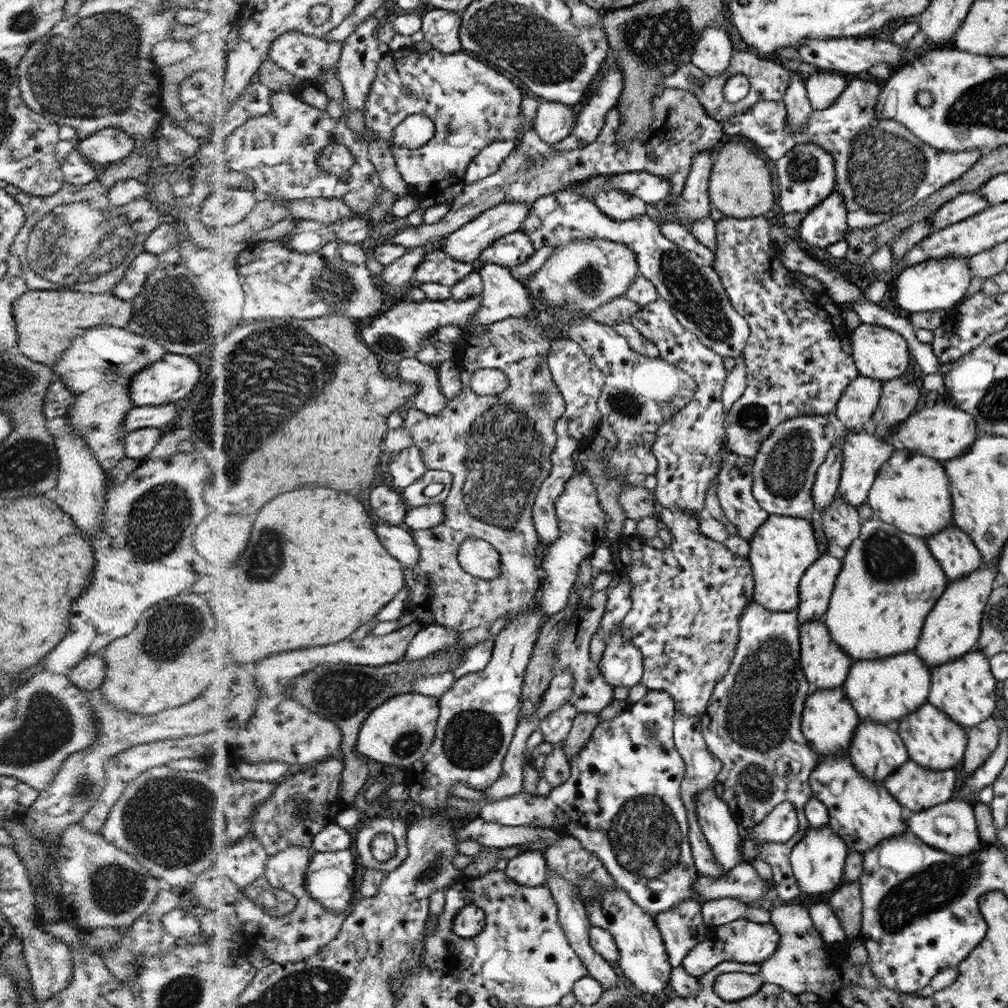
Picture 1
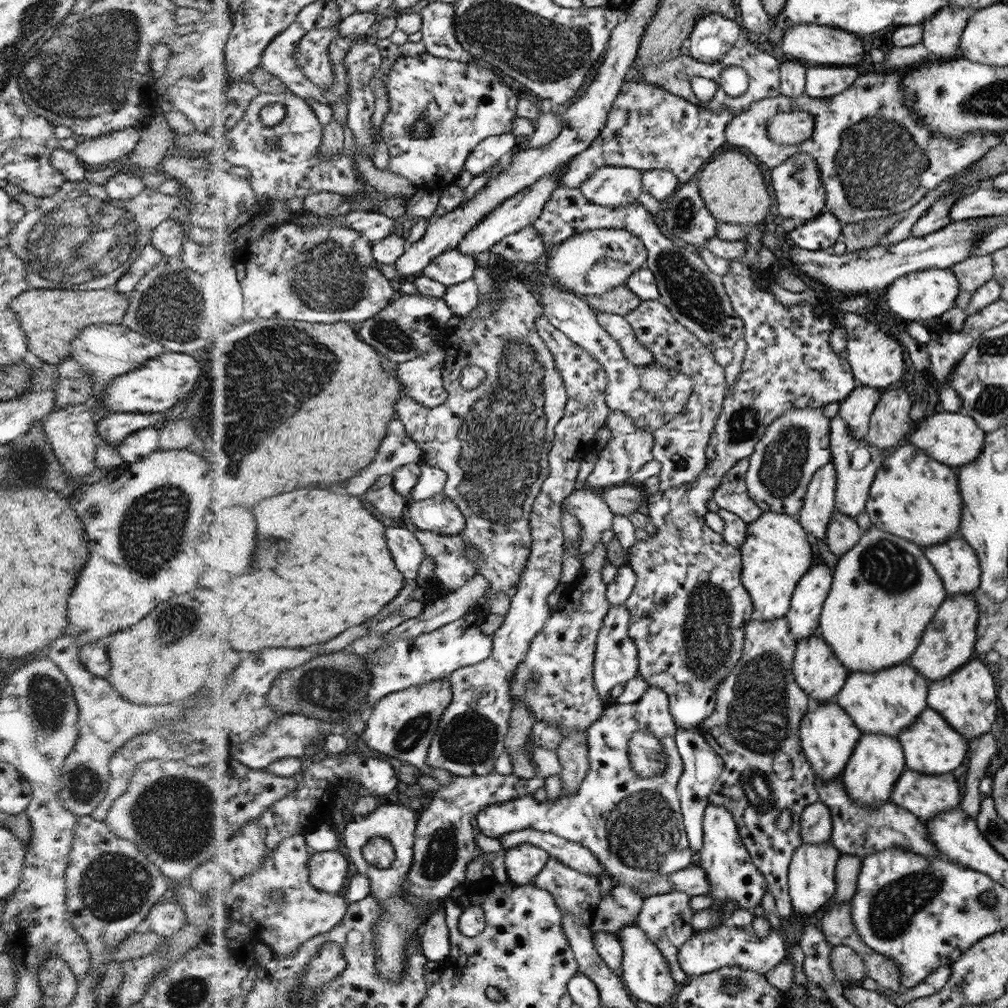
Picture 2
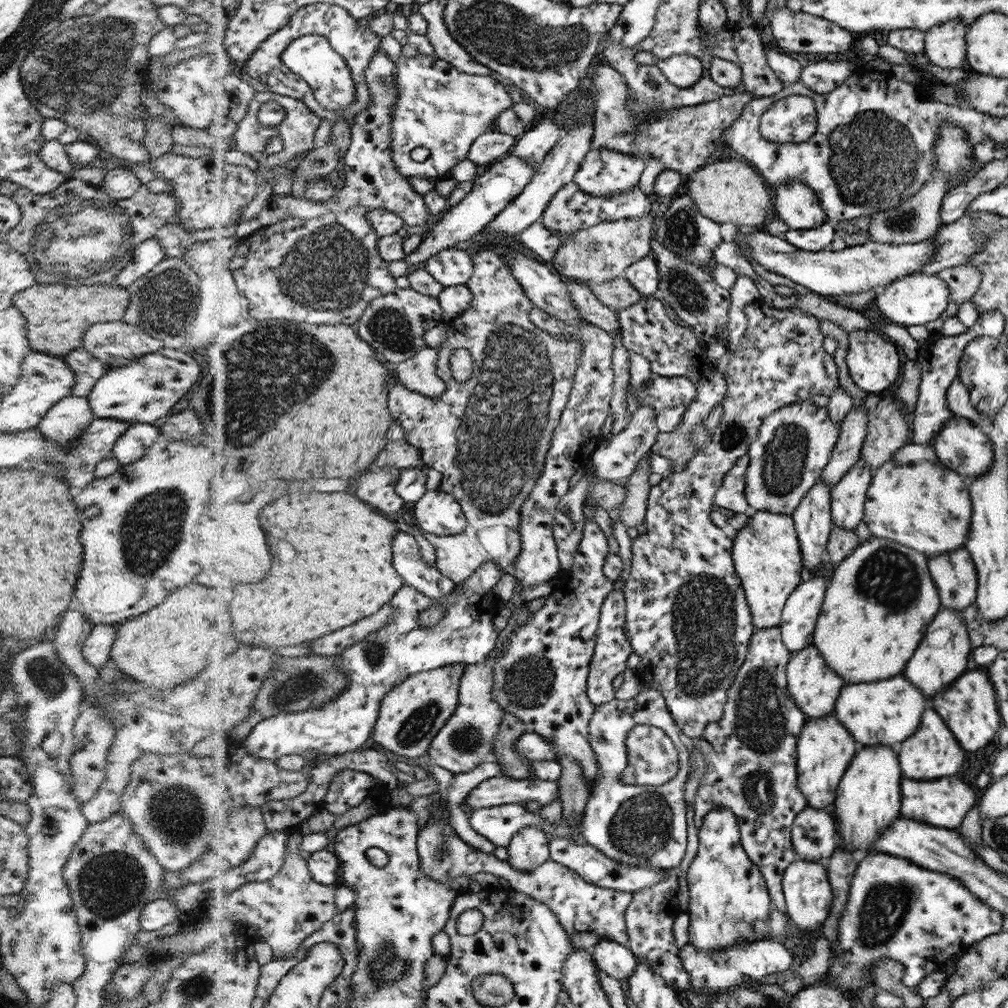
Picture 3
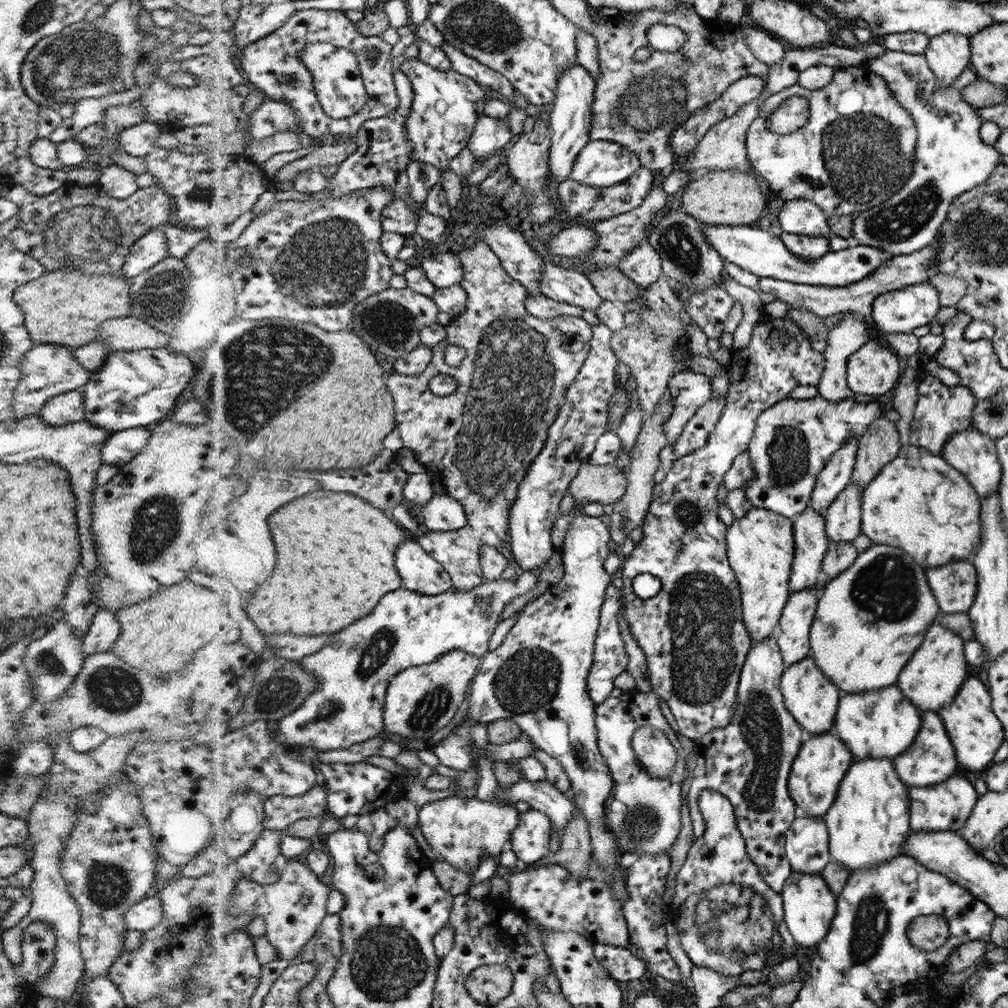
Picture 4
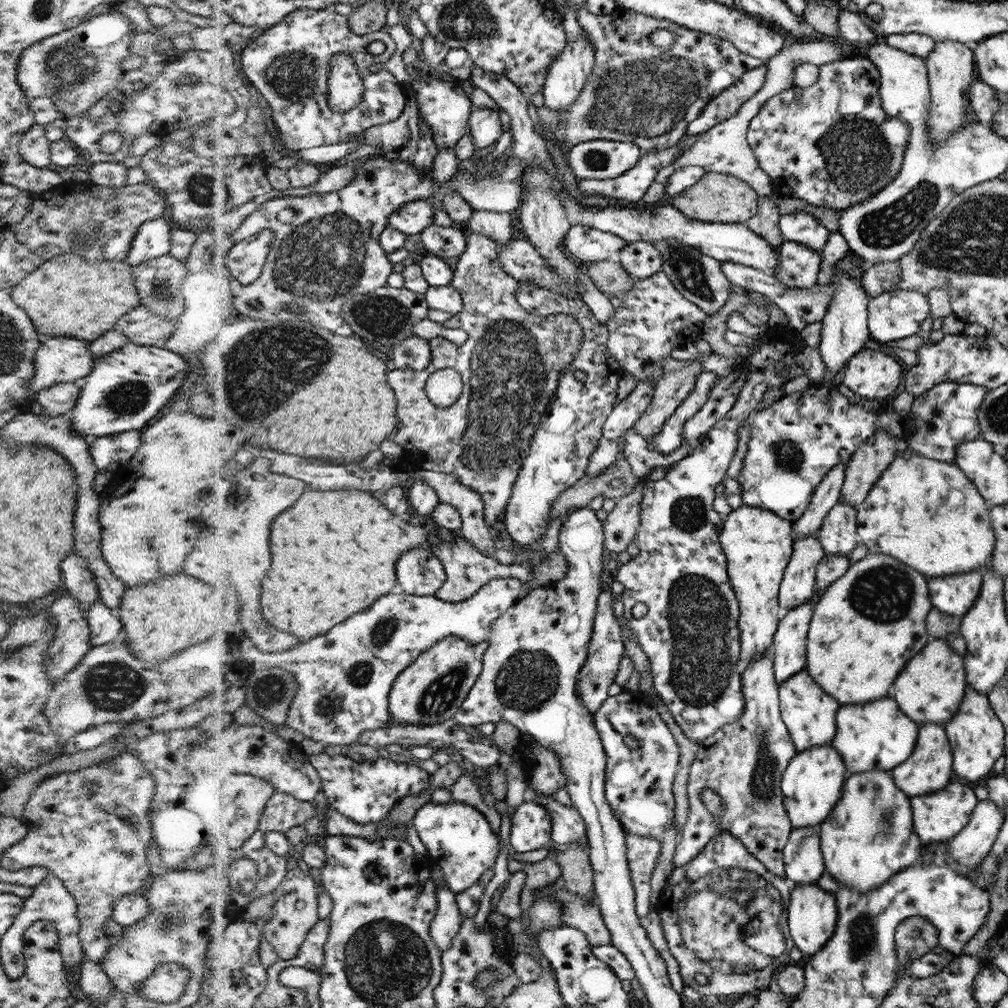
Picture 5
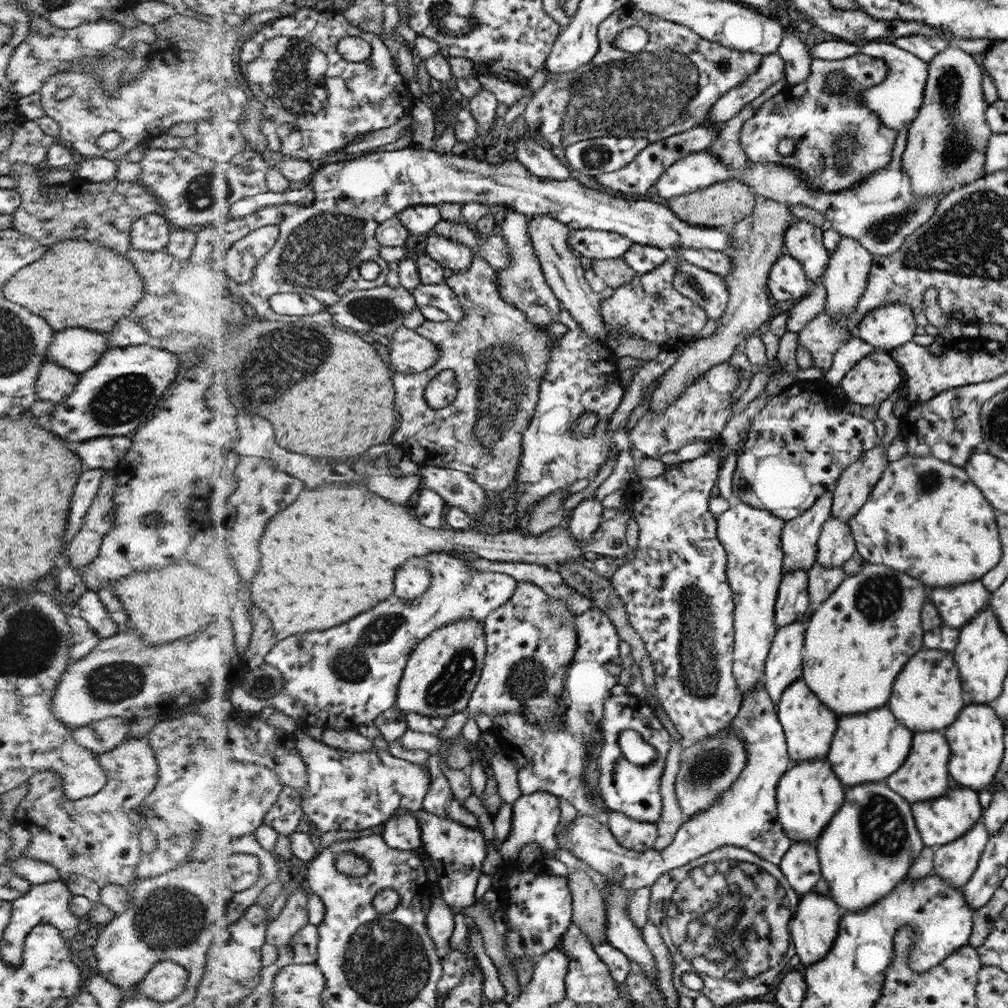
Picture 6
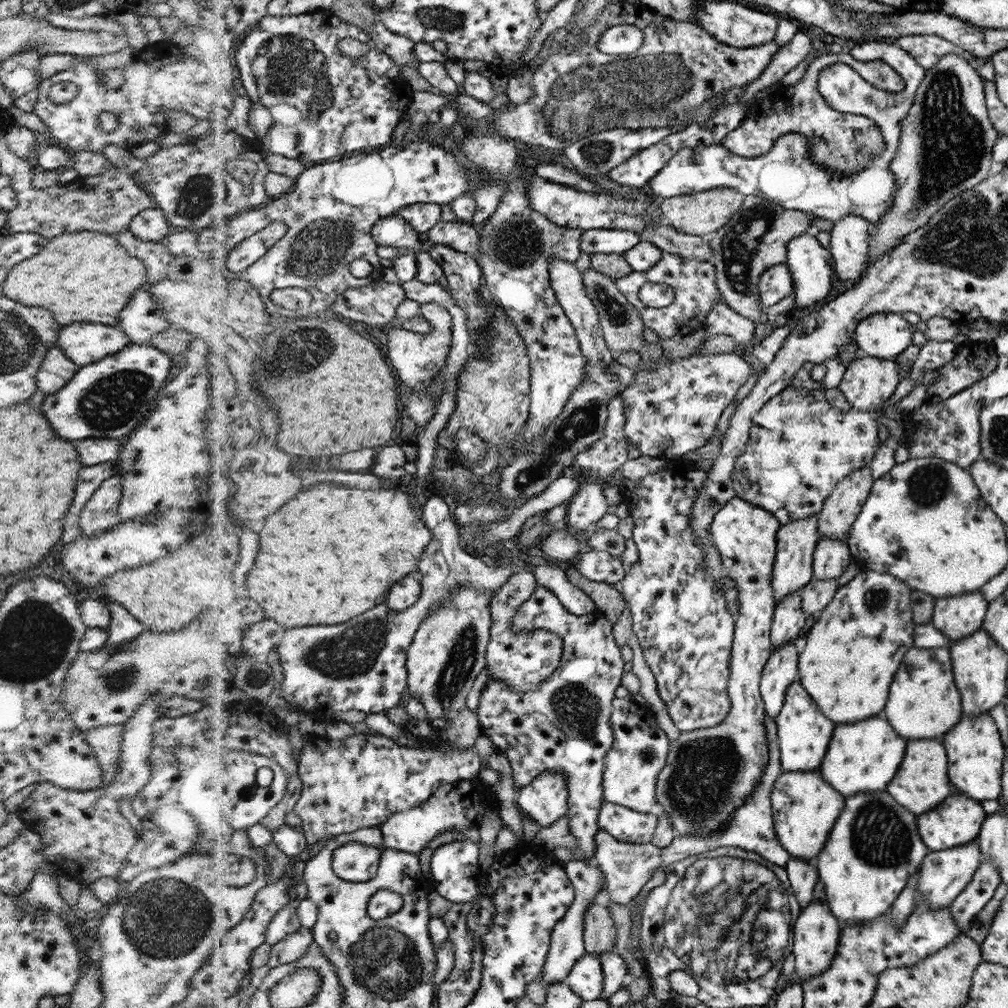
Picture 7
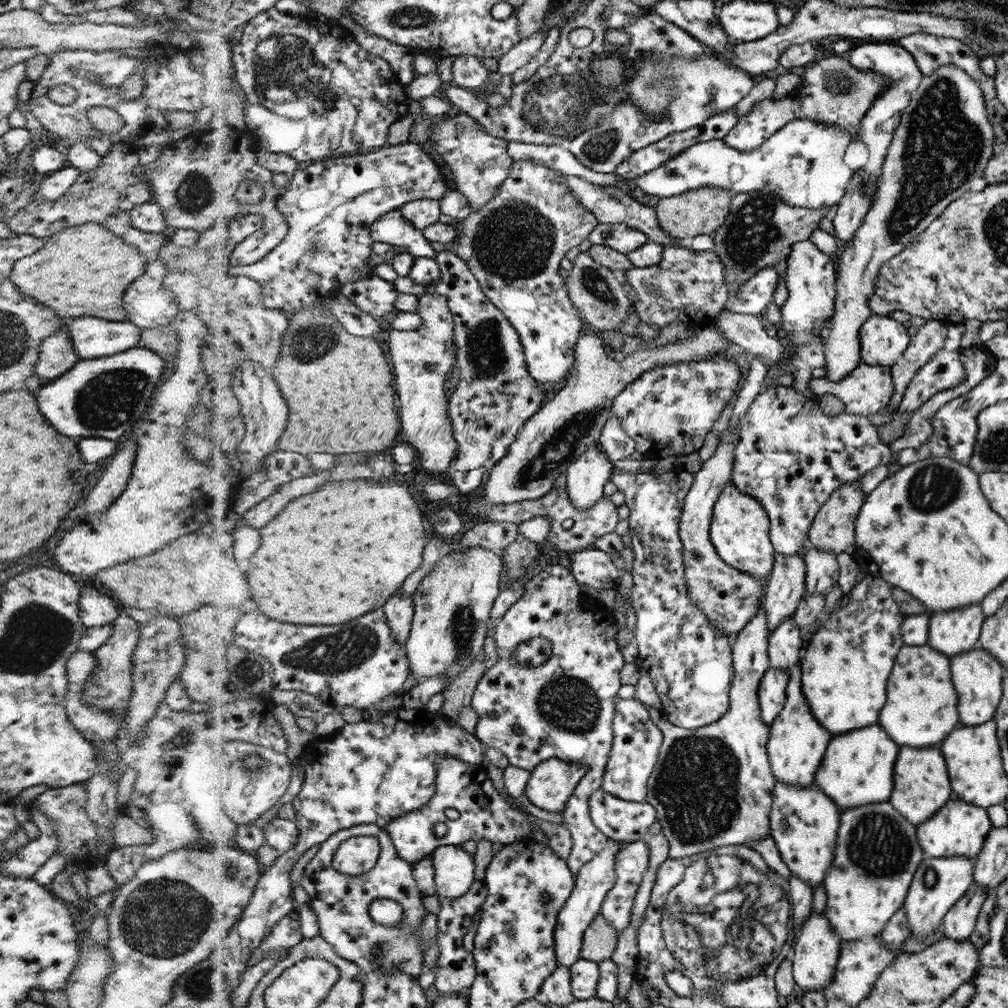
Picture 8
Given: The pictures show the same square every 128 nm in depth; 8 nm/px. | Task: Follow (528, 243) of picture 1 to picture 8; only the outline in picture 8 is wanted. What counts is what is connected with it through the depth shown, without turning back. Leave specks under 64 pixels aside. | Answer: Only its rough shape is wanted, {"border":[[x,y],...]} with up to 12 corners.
{"border":[[597,224],[593,245],[625,255],[648,242],[644,232],[625,224]]}

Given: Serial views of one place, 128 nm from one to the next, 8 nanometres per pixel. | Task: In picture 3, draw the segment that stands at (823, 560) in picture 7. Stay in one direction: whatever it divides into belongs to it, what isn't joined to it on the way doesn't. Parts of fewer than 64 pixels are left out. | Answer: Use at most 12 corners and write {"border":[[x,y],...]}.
{"border":[[861,459],[831,488],[834,526],[864,520],[873,474]]}

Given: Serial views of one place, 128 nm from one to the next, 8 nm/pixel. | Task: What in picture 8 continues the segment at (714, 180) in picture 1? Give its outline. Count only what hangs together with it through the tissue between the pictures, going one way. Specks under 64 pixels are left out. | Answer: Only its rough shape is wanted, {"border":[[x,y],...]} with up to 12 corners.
{"border":[[702,187],[655,205],[662,230],[689,242],[725,223],[733,193]]}

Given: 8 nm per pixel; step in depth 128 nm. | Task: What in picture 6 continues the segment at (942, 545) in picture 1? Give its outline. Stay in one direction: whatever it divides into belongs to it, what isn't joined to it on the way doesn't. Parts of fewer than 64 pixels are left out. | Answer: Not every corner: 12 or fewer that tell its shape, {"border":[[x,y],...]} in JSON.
{"border":[[981,580],[934,587],[931,601],[958,630],[976,618],[992,596]]}

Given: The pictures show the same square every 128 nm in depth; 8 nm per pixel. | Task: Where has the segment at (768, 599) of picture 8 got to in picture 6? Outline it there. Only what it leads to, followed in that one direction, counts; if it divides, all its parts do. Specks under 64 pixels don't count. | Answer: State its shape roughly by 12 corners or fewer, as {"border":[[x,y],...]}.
{"border":[[833,487],[782,529],[784,574],[817,562],[817,540],[833,507]]}

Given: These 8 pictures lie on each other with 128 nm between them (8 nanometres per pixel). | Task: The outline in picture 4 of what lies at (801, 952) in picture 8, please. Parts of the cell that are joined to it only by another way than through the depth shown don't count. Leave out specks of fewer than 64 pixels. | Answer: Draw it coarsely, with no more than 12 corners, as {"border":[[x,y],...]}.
{"border":[[793,871],[783,898],[796,944],[832,930],[836,896],[821,874]]}

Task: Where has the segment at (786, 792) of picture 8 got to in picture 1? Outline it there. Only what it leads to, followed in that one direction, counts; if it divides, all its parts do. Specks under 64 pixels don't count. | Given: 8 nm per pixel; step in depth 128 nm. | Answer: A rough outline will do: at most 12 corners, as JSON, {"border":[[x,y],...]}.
{"border":[[843,687],[813,689],[801,731],[820,755],[848,755],[859,723]]}

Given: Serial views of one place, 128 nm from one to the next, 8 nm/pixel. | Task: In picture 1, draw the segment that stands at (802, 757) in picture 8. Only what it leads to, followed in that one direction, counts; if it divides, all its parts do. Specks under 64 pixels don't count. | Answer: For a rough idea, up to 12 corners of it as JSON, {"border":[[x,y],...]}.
{"border":[[824,618],[800,624],[813,689],[842,687],[853,666]]}

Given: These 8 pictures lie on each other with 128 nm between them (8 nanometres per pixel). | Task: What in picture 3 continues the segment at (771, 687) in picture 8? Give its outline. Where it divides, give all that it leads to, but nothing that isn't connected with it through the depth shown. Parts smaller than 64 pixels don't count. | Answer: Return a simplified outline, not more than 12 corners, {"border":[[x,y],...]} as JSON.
{"border":[[810,575],[789,596],[781,639],[792,654],[813,644],[824,592]]}

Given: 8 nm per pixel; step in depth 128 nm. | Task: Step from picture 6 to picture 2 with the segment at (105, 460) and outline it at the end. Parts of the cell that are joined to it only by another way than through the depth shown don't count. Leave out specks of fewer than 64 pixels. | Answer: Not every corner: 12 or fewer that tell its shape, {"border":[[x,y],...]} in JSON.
{"border":[[159,426],[142,428],[118,444],[123,462],[139,463],[159,448]]}

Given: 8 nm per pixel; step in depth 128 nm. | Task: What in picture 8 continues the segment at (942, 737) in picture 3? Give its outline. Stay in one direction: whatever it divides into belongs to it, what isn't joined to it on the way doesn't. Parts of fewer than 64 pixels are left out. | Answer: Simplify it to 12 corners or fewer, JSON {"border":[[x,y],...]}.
{"border":[[901,745],[889,801],[925,823],[953,788],[945,755]]}

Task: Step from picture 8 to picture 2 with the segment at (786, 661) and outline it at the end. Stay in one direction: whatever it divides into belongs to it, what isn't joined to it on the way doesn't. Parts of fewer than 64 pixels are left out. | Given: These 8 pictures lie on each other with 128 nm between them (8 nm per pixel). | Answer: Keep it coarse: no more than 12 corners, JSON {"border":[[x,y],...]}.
{"border":[[832,462],[808,486],[802,528],[824,540],[836,512],[837,475]]}

